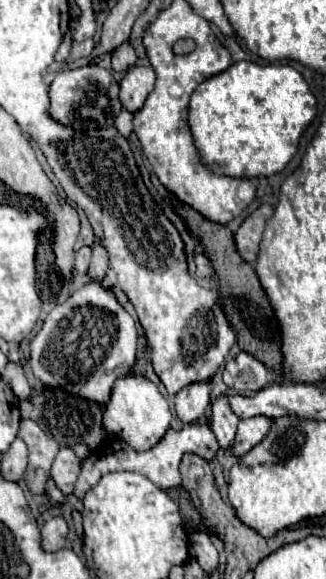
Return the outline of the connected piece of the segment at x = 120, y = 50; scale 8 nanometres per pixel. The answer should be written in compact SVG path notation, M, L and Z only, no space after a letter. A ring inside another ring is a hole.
M126 41L126 43L122 43L120 47L116 47L112 51L112 69L124 73L132 65L136 65L136 53L134 53L132 45Z

